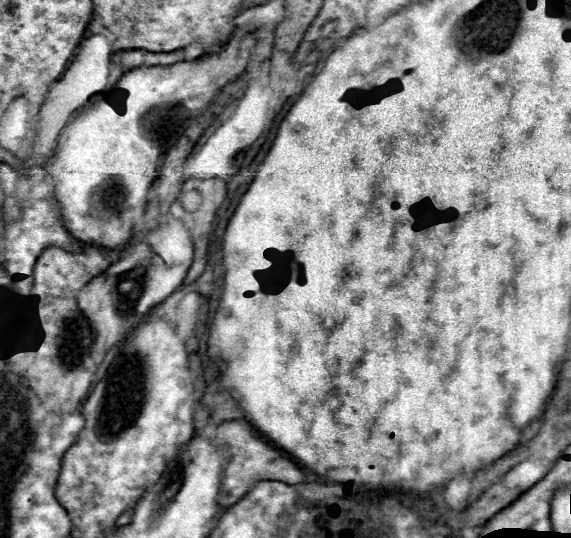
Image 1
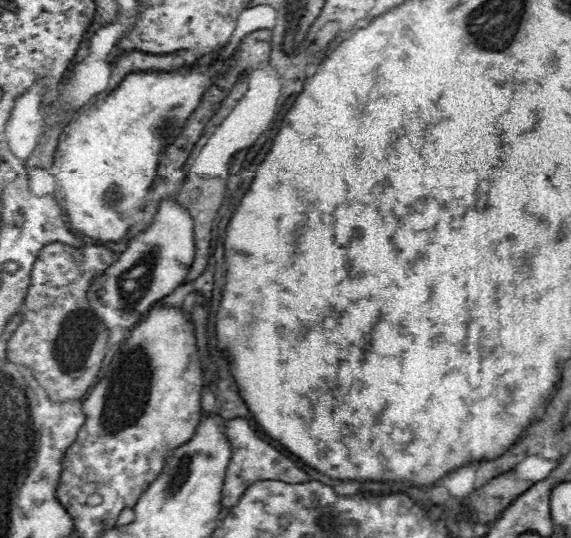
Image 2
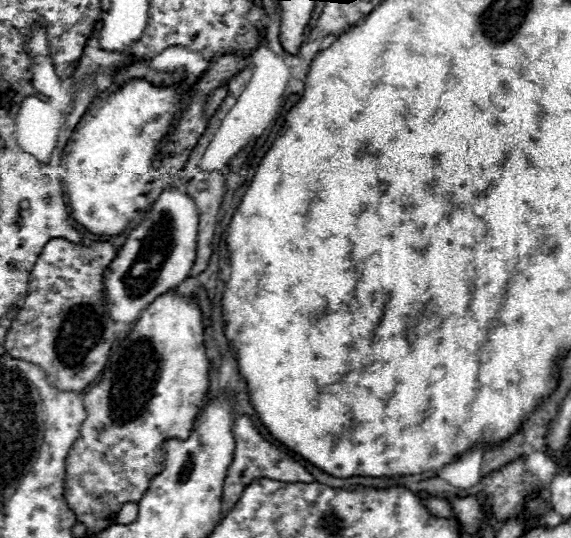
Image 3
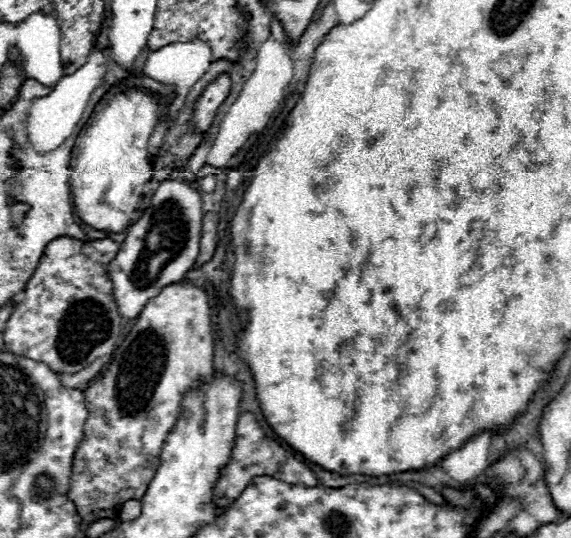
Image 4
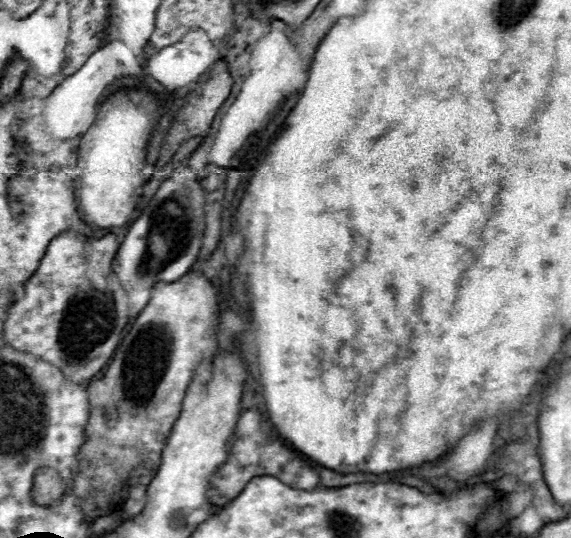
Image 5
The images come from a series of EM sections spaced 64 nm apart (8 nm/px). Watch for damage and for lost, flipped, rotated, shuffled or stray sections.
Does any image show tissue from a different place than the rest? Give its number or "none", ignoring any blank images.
none

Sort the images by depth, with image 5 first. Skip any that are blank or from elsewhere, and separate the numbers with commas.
5, 4, 3, 2, 1

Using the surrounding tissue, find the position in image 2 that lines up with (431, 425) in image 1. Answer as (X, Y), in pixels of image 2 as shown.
(431, 425)

